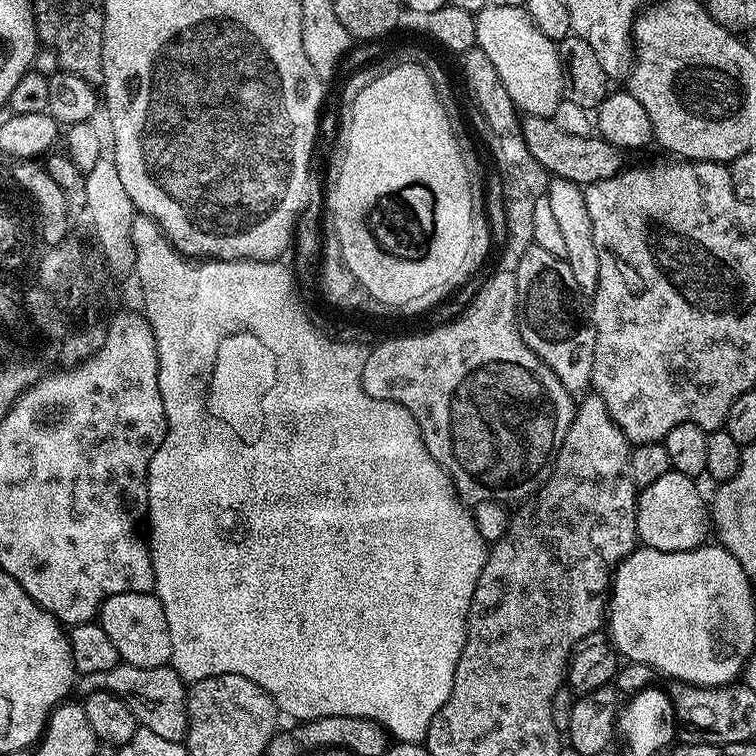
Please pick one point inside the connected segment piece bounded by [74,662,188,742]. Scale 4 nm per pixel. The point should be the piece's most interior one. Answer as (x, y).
(158, 697)

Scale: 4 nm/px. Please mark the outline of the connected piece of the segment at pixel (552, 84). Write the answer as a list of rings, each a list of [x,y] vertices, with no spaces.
[[[490,6],[475,13],[476,47],[482,49],[486,58],[498,70],[506,94],[515,102],[524,116],[555,117],[561,100],[562,66],[558,62],[557,41],[546,38],[530,18],[524,6]]]

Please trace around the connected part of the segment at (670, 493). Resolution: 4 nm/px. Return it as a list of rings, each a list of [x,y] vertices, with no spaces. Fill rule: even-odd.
[[[670,471],[662,474],[658,482],[650,482],[650,486],[643,488],[636,502],[636,535],[643,547],[681,552],[705,543],[704,535],[710,532],[710,512],[696,484],[693,477]]]

